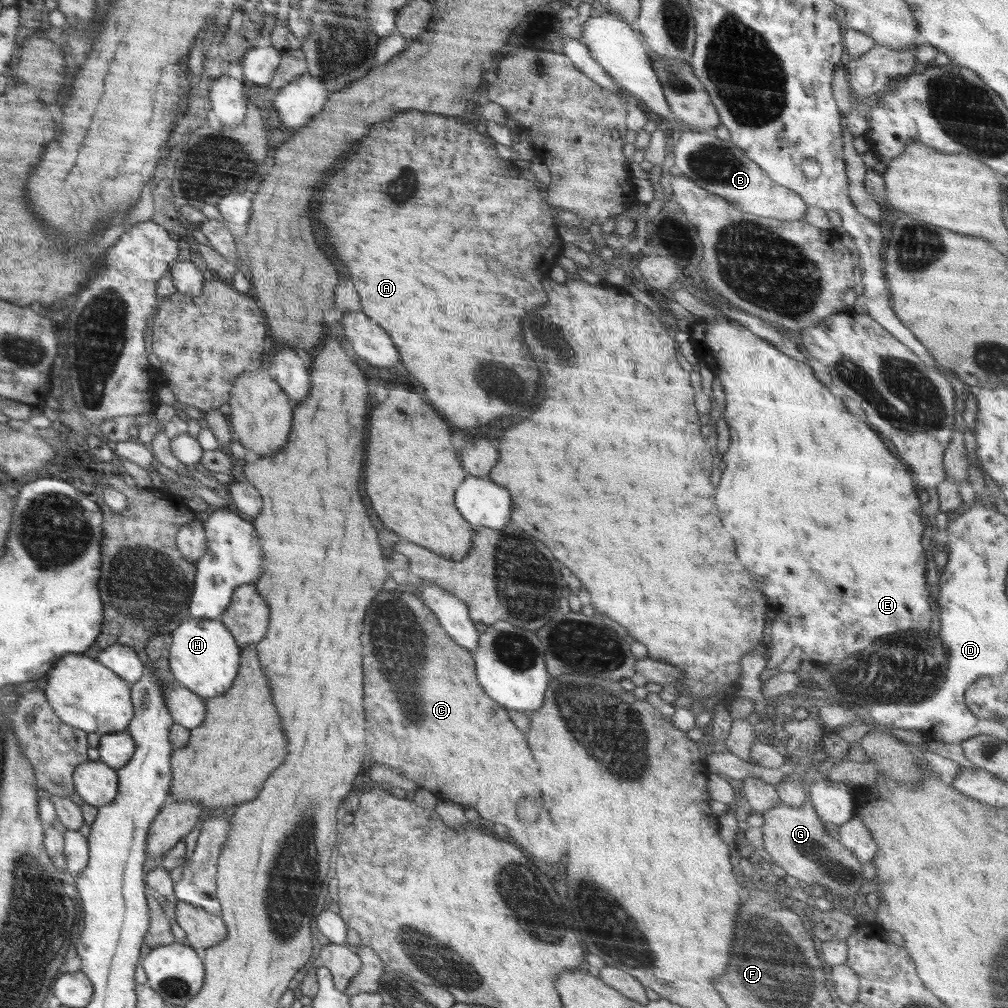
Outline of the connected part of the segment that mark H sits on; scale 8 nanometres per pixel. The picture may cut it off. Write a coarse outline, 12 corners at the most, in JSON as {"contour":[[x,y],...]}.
{"contour":[[220,619],[170,635],[172,677],[203,699],[223,695],[241,648]]}

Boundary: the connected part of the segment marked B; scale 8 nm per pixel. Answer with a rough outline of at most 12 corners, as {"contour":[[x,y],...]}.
{"contour":[[678,130],[674,164],[744,212],[804,218],[799,194],[715,134]]}

